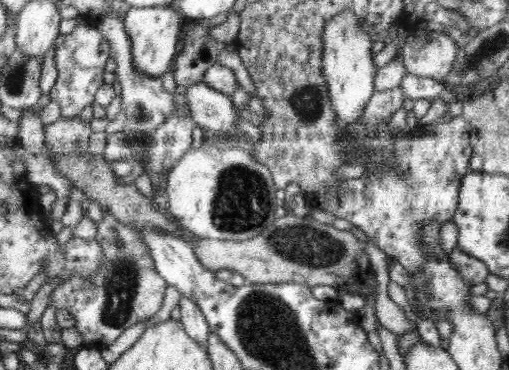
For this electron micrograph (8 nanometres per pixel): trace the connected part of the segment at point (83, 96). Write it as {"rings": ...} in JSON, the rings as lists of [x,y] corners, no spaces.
{"rings":[[[78,25],[70,34],[60,34],[53,48],[56,50],[54,70],[57,70],[57,80],[49,96],[53,102],[59,103],[63,118],[77,118],[85,106],[93,104],[97,91],[104,83],[103,72],[110,57],[110,45],[96,28]]]}

